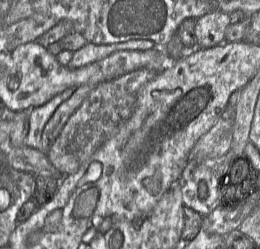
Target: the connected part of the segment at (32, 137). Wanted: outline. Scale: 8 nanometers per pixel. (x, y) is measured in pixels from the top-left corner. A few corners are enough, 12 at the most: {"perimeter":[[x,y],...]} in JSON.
{"perimeter":[[75,88],[28,111],[26,146],[39,149],[42,132],[58,106]]}

